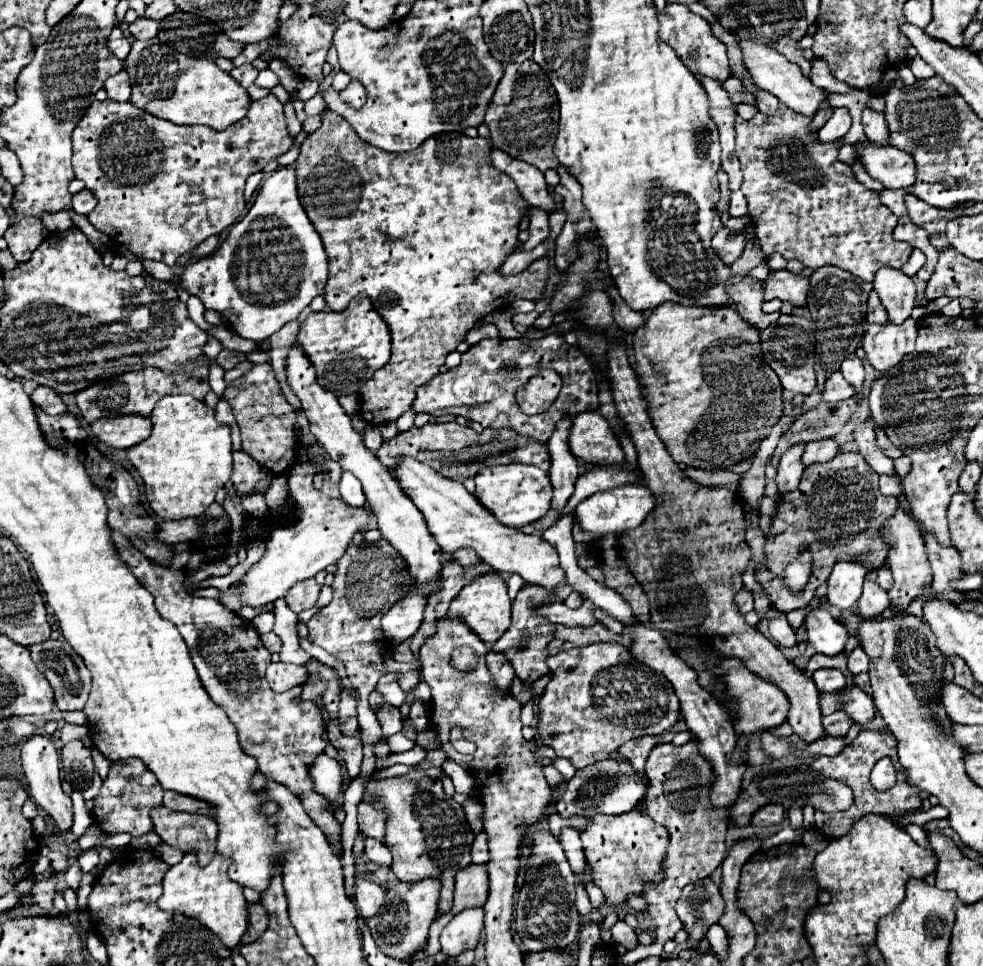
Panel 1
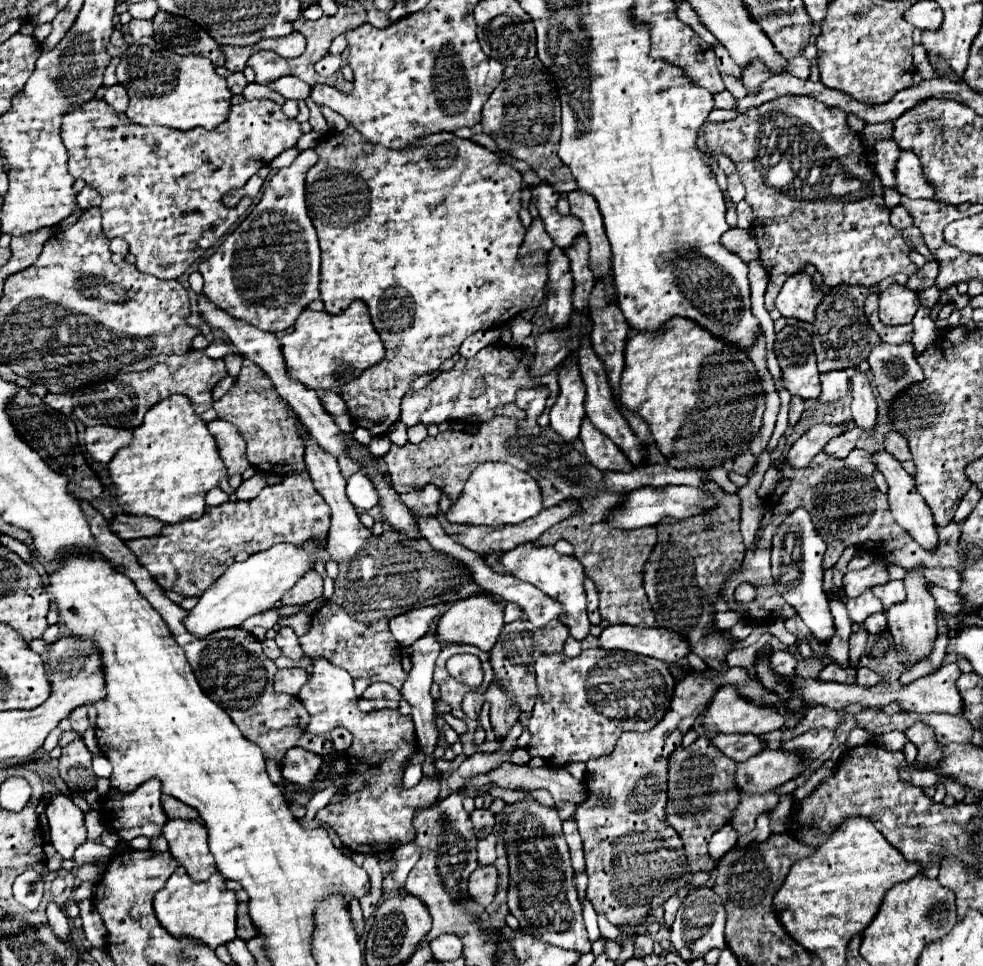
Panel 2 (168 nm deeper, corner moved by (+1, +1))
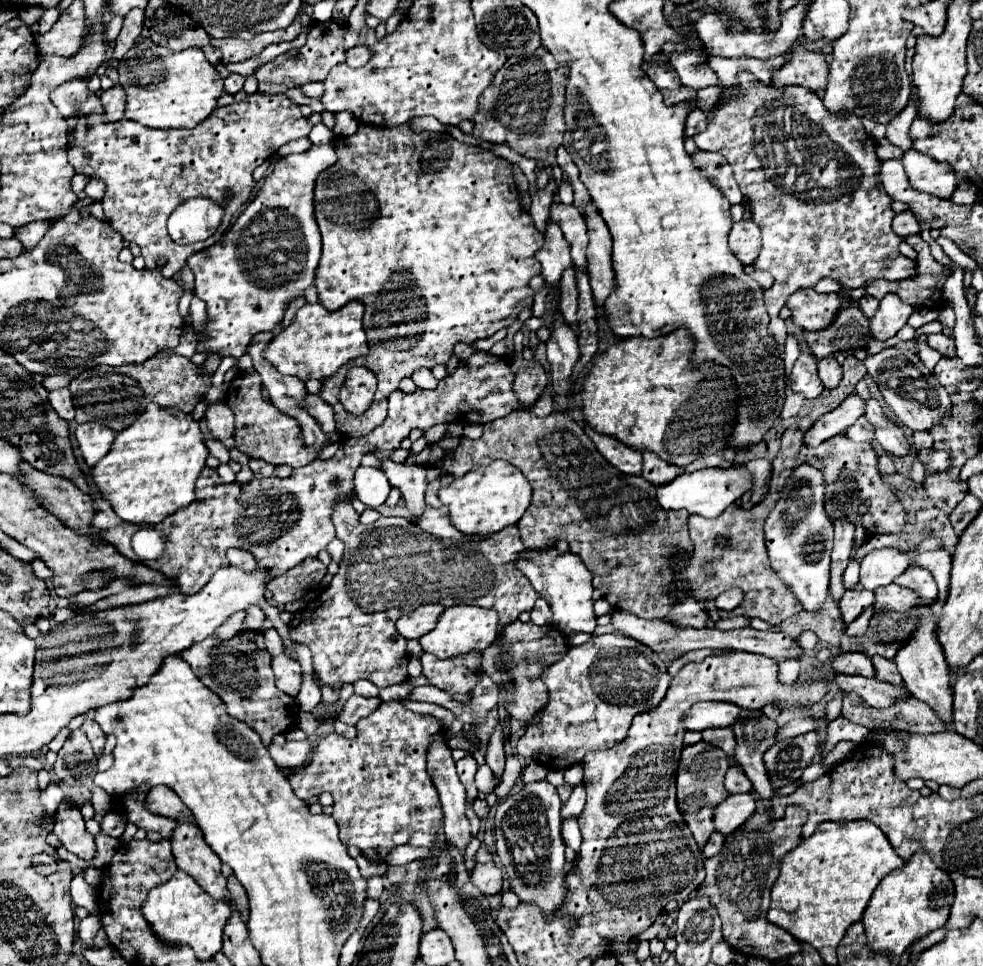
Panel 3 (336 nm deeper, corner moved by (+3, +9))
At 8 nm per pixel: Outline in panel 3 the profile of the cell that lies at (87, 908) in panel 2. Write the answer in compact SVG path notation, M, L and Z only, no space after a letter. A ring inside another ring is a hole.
M83 872L77 874L71 882L71 898L75 902L75 906L85 906L89 908L93 914L97 914L97 904L95 904L95 890L93 886L89 886L83 880Z

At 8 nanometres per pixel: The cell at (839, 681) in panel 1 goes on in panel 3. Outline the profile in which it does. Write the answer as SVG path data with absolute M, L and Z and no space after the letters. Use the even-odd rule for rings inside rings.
M841 652L833 662L833 670L837 674L853 674L853 676L873 678L873 662L869 656L865 656L861 652Z

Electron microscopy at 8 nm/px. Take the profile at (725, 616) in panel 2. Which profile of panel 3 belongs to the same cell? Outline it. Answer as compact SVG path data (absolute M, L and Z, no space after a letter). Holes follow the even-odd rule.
M691 598L675 604L669 610L669 616L665 616L665 620L669 620L671 624L681 626L689 626L689 628L703 628L705 622L709 620L707 612L701 608L701 602L695 602Z

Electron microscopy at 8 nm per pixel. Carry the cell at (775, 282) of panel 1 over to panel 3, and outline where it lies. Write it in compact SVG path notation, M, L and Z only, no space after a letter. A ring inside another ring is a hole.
M813 288L799 290L787 300L787 308L793 312L791 320L807 332L829 328L833 316L841 310L841 304L843 300L839 294L819 294Z

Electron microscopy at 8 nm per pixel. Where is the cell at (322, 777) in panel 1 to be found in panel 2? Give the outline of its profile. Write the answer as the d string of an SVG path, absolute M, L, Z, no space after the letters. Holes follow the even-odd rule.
M291 748L281 762L283 778L291 780L303 790L311 790L317 782L321 764L323 764L323 758L319 754L303 748Z

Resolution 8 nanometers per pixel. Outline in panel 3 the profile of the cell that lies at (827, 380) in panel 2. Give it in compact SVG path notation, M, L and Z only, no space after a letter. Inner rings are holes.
M821 358L821 360L817 362L817 366L819 366L821 382L823 382L827 388L835 388L835 386L841 382L843 370L841 370L841 366L837 364L835 358Z

